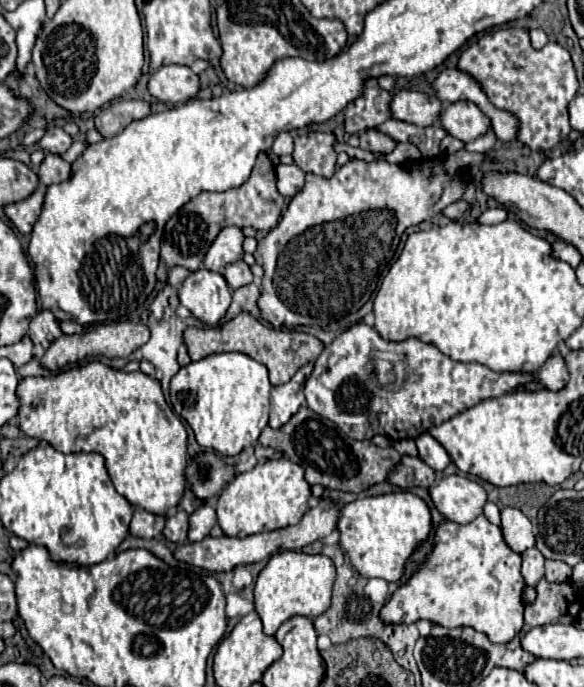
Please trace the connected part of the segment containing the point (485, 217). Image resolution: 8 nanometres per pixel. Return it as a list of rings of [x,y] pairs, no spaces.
[[[488,208],[486,212],[482,212],[478,222],[480,224],[498,224],[498,222],[504,222],[506,218],[508,218],[508,212],[504,208]]]

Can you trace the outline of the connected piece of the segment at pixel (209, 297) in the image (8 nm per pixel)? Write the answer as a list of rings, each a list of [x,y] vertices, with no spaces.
[[[206,268],[192,272],[184,280],[178,296],[180,304],[208,326],[216,326],[232,302],[232,290],[224,276]]]

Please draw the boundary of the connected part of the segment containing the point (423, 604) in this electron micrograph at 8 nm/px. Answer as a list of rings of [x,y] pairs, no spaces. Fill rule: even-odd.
[[[480,514],[470,524],[456,524],[450,520],[442,520],[434,534],[434,546],[420,568],[410,576],[406,584],[402,584],[390,600],[382,606],[380,618],[388,624],[414,624],[418,620],[430,620],[432,624],[444,628],[474,628],[484,632],[490,642],[510,642],[522,630],[522,590],[526,586],[522,572],[522,556],[510,550],[510,546],[502,538],[500,526],[488,522],[484,514]]]

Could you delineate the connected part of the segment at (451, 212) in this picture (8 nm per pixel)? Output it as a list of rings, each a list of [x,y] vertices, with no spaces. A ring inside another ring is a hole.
[[[458,200],[458,202],[450,204],[450,206],[446,206],[446,208],[442,210],[442,214],[444,214],[446,218],[450,218],[450,220],[462,220],[466,208],[468,208],[468,202],[466,202],[466,200]]]

